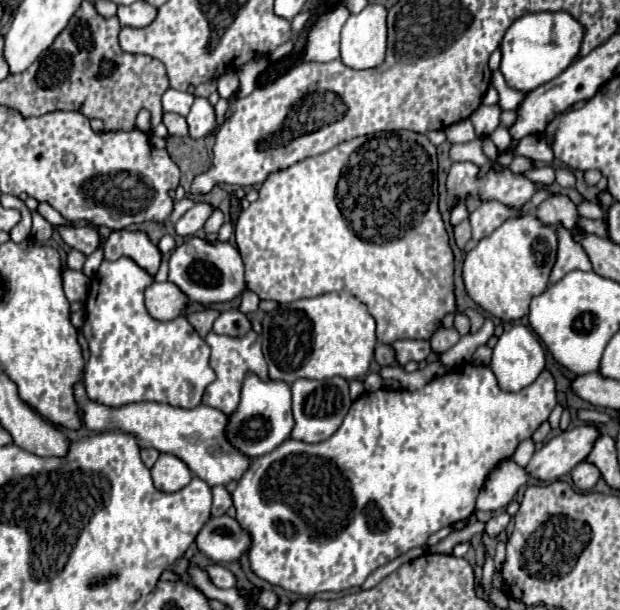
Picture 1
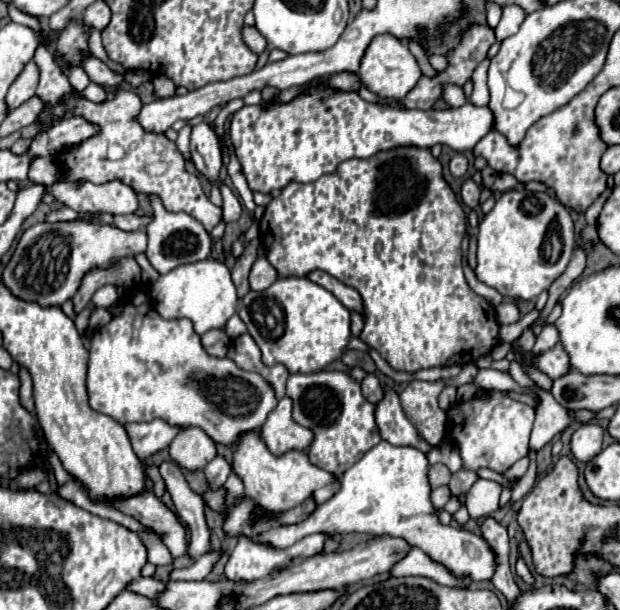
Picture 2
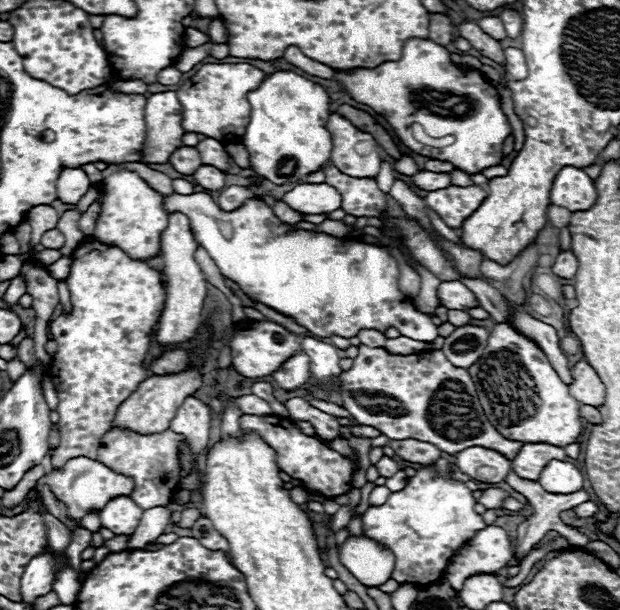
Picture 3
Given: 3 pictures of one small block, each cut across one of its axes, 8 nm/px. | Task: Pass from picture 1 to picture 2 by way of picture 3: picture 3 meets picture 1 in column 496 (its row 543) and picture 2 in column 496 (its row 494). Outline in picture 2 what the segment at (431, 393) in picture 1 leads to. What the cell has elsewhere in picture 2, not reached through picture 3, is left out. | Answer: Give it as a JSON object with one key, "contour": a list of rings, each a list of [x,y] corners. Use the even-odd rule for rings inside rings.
{"contour":[[[488,390],[484,396],[474,396],[470,400],[454,404],[446,412],[446,436],[460,450],[462,470],[476,472],[478,468],[490,468],[502,474],[514,462],[528,456],[528,440],[534,422],[534,408],[512,400],[508,392]]]}

